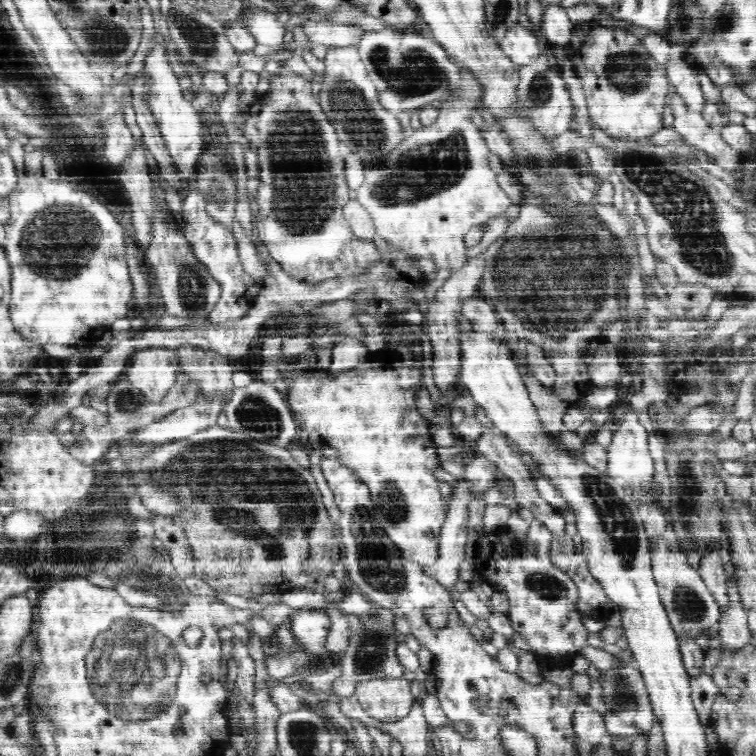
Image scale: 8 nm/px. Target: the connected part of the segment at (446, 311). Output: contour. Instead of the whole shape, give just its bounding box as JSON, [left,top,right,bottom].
[424,254,485,394]

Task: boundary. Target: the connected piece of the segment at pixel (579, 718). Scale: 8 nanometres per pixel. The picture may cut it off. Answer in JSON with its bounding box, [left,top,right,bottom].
[572,700,608,746]

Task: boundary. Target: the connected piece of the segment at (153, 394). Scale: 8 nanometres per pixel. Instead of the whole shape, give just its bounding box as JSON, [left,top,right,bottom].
[126,348,180,404]

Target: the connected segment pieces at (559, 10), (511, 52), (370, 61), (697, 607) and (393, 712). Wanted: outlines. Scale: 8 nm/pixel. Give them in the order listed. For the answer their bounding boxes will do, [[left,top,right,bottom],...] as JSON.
[[543,2,576,48],[499,21,540,65],[359,28,458,114],[652,537,722,636],[355,678,416,722]]

